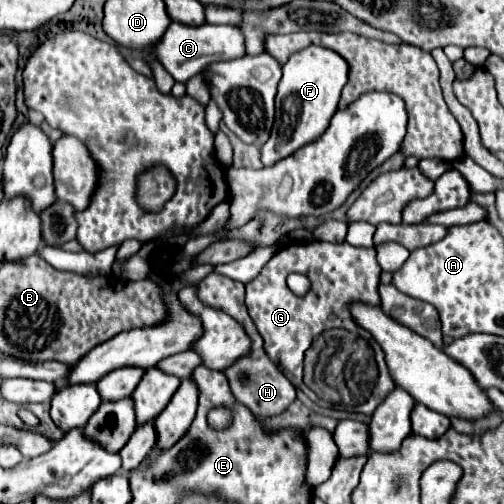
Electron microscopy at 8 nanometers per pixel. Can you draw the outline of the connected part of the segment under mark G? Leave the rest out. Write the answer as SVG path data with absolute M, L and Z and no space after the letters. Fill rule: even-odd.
M288 242L274 252L270 262L260 270L260 274L246 284L246 306L252 320L258 326L258 332L264 338L264 348L272 361L280 366L280 370L296 387L310 399L315 394L303 383L304 353L312 340L320 334L320 322L324 322L324 330L328 328L344 328L360 334L362 338L372 338L364 328L360 328L350 308L356 302L364 302L370 306L380 306L378 286L380 286L382 268L376 260L376 248L354 248L346 242ZM290 272L300 272L310 280L310 292L302 298L294 296L286 288L286 276Z

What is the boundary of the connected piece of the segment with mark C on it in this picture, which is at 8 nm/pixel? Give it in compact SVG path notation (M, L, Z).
M172 22L168 26L166 34L162 36L162 40L156 44L156 48L152 52L156 54L158 62L172 74L172 78L176 82L186 84L192 76L202 72L212 62L232 60L232 58L244 56L246 54L246 46L244 46L244 34L234 26L202 24L202 26L194 28L194 26L184 26L184 24Z

